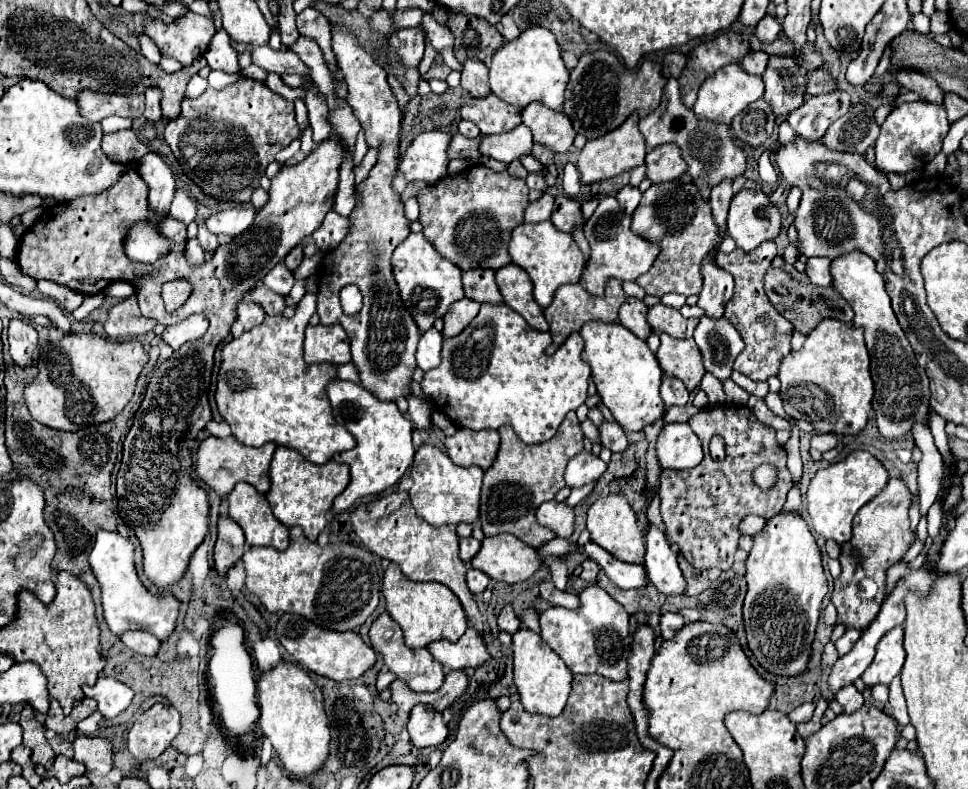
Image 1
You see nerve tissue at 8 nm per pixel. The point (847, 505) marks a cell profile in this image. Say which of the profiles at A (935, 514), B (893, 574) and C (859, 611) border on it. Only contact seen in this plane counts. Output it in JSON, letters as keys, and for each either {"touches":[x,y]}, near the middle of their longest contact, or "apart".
{"A":"apart","B":"apart","C":{"touches":[862,507]}}

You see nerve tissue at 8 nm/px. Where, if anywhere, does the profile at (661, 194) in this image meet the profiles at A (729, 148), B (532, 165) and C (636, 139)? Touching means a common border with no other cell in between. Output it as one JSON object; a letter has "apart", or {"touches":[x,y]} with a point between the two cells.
{"A":{"touches":[699,191]},"B":"apart","C":"apart"}

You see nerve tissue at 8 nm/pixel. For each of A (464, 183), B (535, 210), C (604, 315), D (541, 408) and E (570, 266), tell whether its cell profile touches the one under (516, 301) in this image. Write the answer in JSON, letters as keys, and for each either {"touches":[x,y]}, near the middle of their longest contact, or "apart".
{"A":{"touches":[503,265]},"B":"apart","C":{"touches":[546,320]},"D":{"touches":[524,318]},"E":{"touches":[531,282]}}

